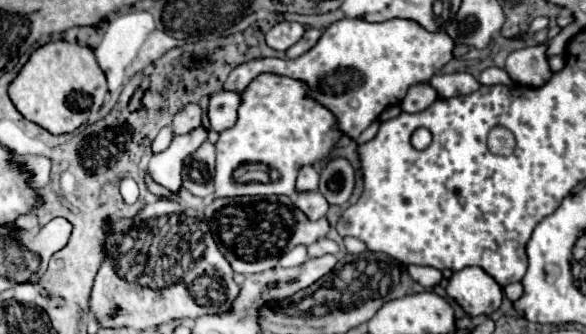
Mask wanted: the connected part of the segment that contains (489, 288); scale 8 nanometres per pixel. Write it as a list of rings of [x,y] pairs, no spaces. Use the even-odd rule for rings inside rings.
[[[469,267],[453,273],[447,285],[447,295],[455,299],[467,315],[479,317],[499,309],[503,289],[481,267]]]

